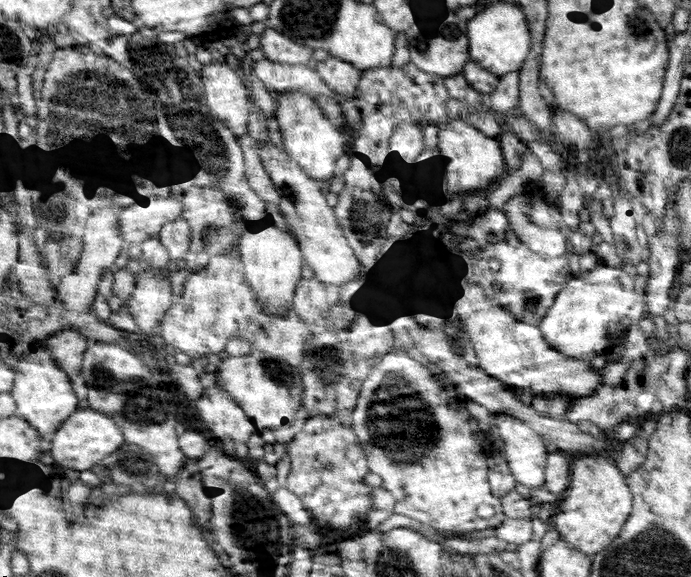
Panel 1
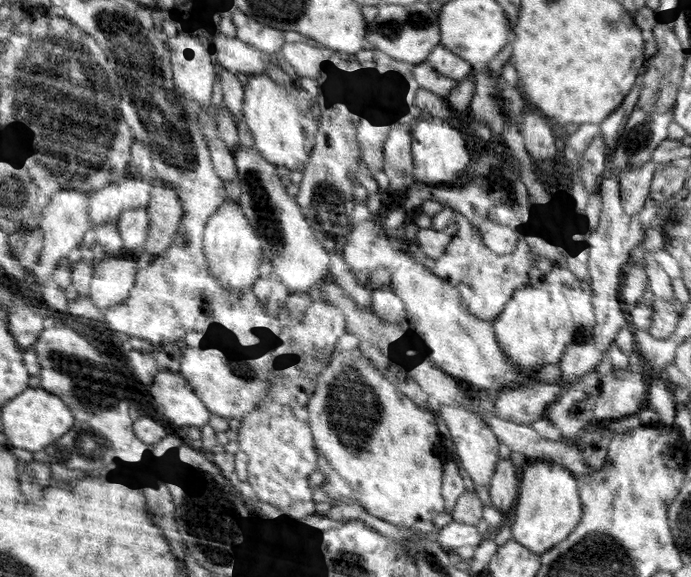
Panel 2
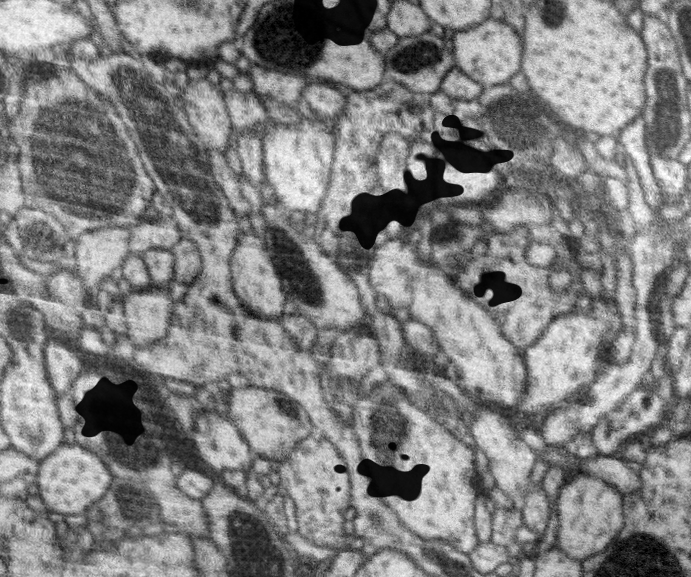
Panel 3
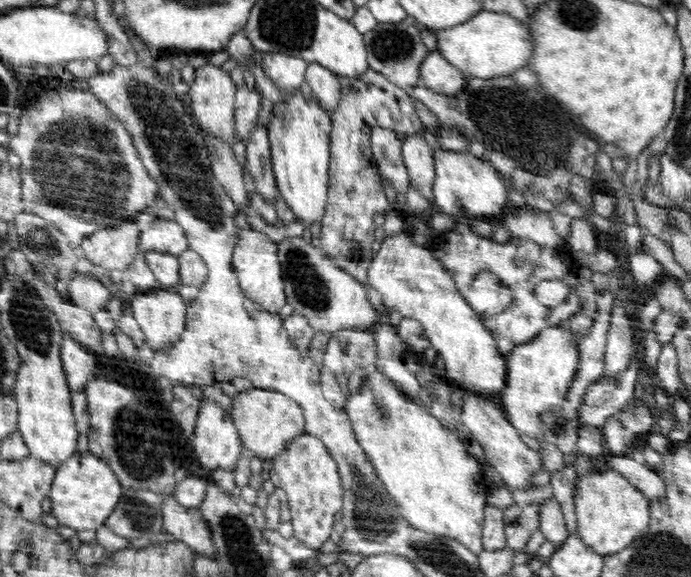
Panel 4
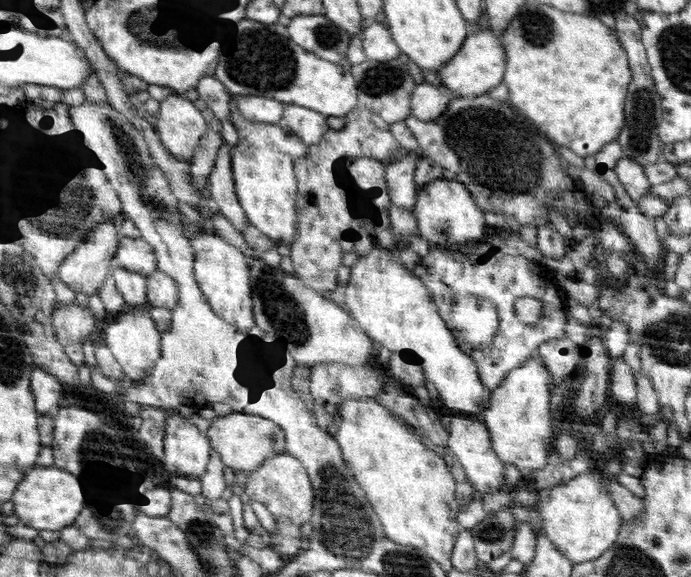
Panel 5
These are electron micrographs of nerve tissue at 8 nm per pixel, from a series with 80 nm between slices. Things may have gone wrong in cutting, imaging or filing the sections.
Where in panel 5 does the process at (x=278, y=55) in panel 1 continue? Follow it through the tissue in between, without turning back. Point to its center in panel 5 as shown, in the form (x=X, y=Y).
(x=263, y=109)

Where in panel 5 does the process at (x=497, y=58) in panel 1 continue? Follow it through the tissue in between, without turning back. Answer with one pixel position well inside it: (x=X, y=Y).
(x=482, y=63)

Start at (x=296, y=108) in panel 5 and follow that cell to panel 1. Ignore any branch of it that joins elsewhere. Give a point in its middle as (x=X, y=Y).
(x=340, y=76)

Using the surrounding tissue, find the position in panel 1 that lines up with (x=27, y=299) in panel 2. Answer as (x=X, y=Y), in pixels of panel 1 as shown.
(x=75, y=313)

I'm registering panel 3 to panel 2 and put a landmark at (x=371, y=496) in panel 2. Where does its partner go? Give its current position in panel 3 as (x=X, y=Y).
(x=408, y=526)

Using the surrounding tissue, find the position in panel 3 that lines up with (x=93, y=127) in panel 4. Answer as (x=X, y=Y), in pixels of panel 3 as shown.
(x=91, y=117)

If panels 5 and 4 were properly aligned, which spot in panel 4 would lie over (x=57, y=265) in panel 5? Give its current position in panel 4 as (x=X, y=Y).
(x=83, y=237)

